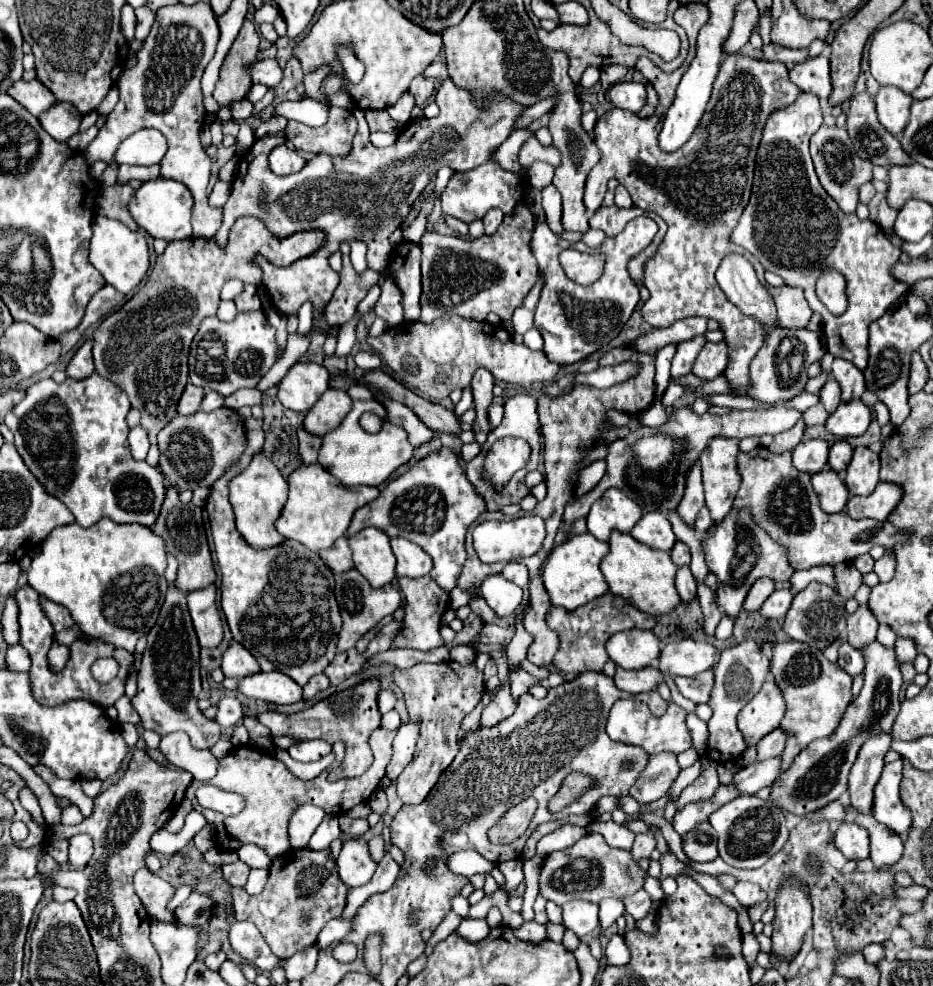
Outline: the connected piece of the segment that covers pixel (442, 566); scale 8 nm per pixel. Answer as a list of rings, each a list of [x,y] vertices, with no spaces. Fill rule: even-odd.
[[[440,449],[418,461],[398,479],[390,481],[372,503],[360,507],[346,531],[346,537],[372,525],[388,537],[406,537],[412,543],[418,543],[434,559],[434,567],[430,571],[432,579],[444,587],[444,591],[452,591],[466,559],[464,539],[468,525],[482,511],[486,511],[484,499],[480,499],[468,483],[458,455],[452,449]]]

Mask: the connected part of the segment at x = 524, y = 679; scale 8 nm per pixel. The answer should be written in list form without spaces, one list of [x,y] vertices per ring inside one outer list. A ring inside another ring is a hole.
[[[520,669],[516,675],[512,675],[512,693],[516,693],[516,697],[520,697],[520,695],[526,693],[534,683],[540,683],[540,681],[532,679],[524,669]]]

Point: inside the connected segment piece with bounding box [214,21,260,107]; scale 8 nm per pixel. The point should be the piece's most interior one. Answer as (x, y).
(235, 81)

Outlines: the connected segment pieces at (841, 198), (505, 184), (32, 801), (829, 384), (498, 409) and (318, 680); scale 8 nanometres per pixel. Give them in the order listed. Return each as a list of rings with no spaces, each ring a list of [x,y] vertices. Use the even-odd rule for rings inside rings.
[[[822,125],[810,139],[810,153],[814,159],[818,179],[824,185],[824,189],[828,191],[828,195],[832,195],[832,199],[840,205],[840,209],[854,213],[856,205],[858,205],[860,185],[864,185],[866,181],[872,181],[872,163],[868,163],[856,155],[846,129],[840,129],[840,127]]]
[[[486,161],[484,165],[470,169],[466,173],[454,173],[450,183],[446,185],[440,197],[442,211],[446,215],[454,215],[464,223],[472,223],[482,219],[490,209],[500,209],[502,213],[512,213],[516,203],[524,197],[522,177],[510,171],[504,171],[494,161]]]
[[[25,787],[20,791],[19,799],[21,805],[30,812],[32,819],[34,819],[36,823],[45,824],[45,819],[42,815],[38,799],[28,787]]]
[[[828,377],[828,381],[824,383],[824,387],[820,389],[820,403],[828,413],[836,411],[836,407],[840,405],[840,385],[836,383],[836,379]]]
[[[492,403],[492,405],[488,407],[488,421],[490,421],[490,427],[492,427],[492,429],[496,429],[496,427],[500,425],[502,413],[504,413],[504,409],[502,409],[502,405],[498,405],[498,403]]]
[[[314,675],[306,685],[304,685],[304,699],[314,699],[318,693],[326,691],[330,687],[330,679],[326,675]]]

